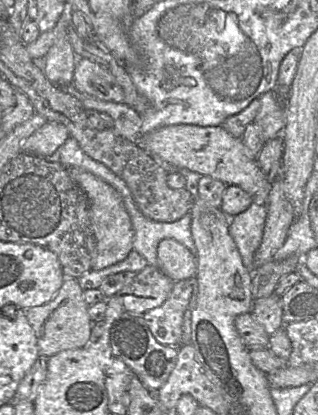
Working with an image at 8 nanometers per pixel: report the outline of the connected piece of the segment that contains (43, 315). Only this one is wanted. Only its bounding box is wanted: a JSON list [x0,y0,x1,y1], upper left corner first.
[25,278,93,359]

